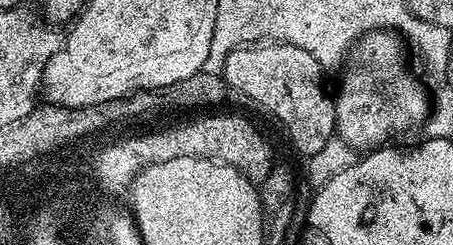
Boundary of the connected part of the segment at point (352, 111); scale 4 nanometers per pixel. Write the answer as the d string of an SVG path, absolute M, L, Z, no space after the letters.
M372 30L353 45L347 58L347 65L340 71L341 83L337 86L337 98L335 94L333 102L337 121L336 137L344 140L345 145L353 151L368 152L384 147L390 140L396 139L393 138L396 134L405 134L416 126L418 129L428 118L431 109L430 95L428 93L425 95L425 90L421 87L422 79L420 77L417 79L405 67L405 50L407 51L407 46L401 35L391 30Z

